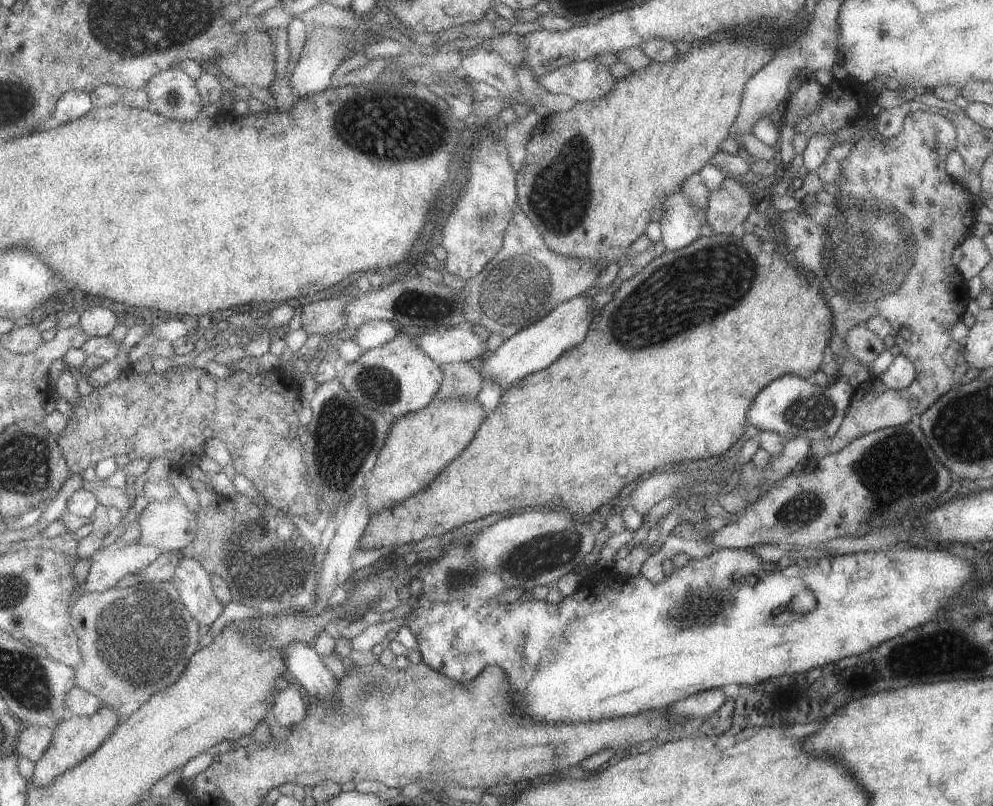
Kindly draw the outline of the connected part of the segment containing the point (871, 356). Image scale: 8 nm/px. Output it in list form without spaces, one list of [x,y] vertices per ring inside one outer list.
[[[863,325],[853,327],[847,333],[847,350],[856,361],[868,367],[885,350],[884,340]]]

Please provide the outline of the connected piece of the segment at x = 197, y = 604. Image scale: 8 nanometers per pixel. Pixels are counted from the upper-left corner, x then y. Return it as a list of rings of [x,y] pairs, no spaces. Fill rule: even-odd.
[[[184,556],[174,582],[181,590],[186,607],[200,624],[211,627],[220,618],[225,605],[217,596],[212,573],[200,560]]]

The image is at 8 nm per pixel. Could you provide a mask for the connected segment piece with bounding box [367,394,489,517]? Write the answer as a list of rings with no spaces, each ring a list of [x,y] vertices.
[[[477,394],[461,400],[435,401],[429,408],[400,417],[392,428],[386,447],[377,467],[367,483],[369,510],[373,517],[396,509],[406,500],[420,495],[436,483],[436,480],[474,443],[481,427],[489,418],[485,407],[477,400]]]

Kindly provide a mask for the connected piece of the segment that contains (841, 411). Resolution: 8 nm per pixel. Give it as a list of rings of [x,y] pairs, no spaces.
[[[785,375],[768,384],[754,398],[747,413],[747,423],[758,429],[758,432],[773,432],[786,440],[797,437],[810,441],[830,439],[843,425],[854,390],[843,378],[836,378],[831,381],[830,386],[821,388],[817,384],[810,384],[807,379]]]

